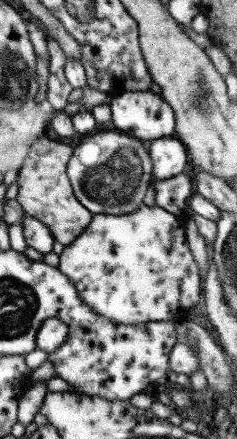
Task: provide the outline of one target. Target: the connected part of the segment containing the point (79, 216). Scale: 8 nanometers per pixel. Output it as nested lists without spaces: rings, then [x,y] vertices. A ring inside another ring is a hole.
[[[41,137],[28,150],[22,166],[17,169],[16,201],[25,215],[29,215],[49,228],[55,243],[69,245],[84,229],[92,218],[72,192],[66,174],[66,165],[72,155],[72,147]]]

